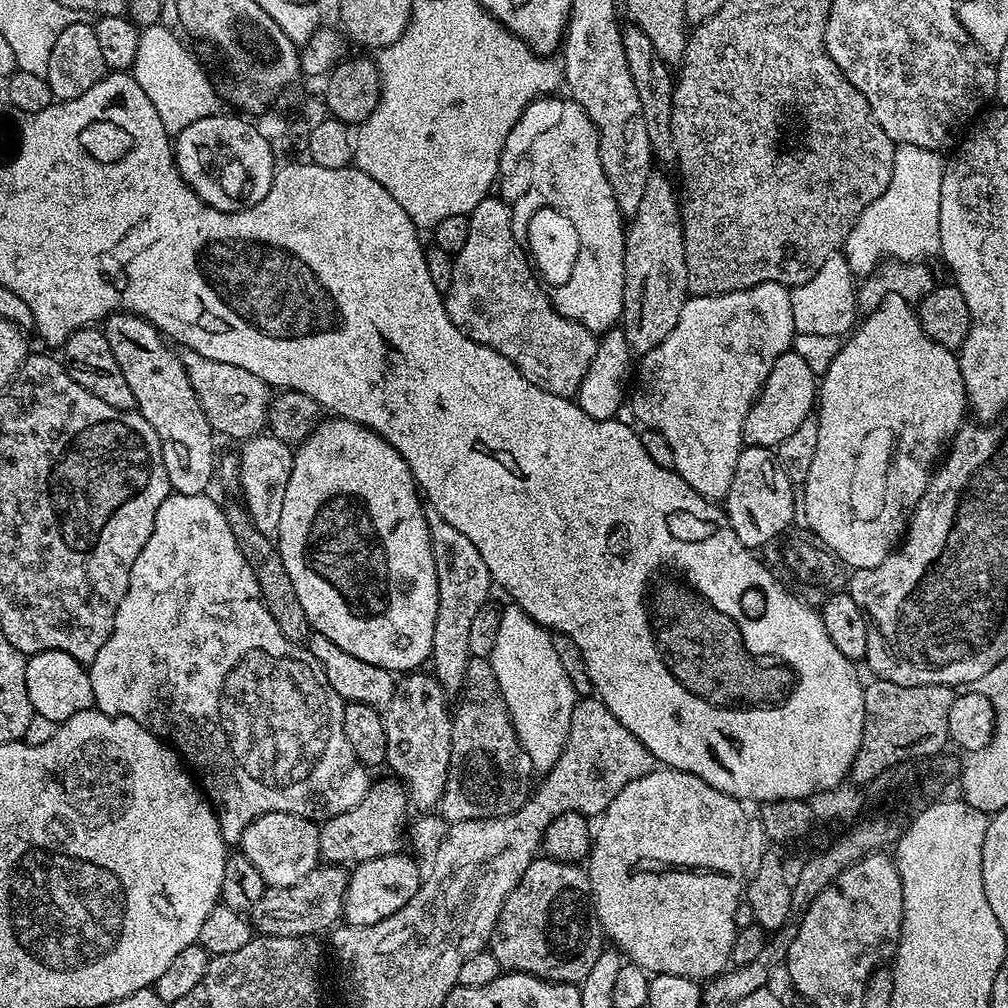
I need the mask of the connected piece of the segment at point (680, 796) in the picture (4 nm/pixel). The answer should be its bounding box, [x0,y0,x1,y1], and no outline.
[586,766,748,982]

